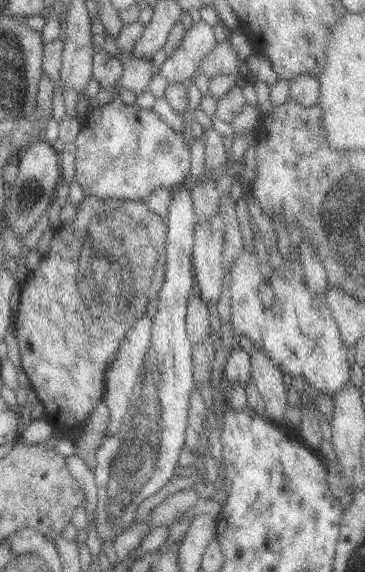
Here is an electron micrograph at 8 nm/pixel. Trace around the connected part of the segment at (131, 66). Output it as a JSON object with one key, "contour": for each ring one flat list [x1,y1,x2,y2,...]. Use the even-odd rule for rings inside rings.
{"contour":[[136,58,123,62,121,69,122,74,115,88,119,91,130,91,136,97,148,90,148,81,156,72,149,60]]}

